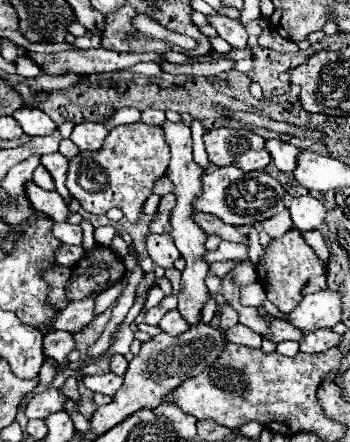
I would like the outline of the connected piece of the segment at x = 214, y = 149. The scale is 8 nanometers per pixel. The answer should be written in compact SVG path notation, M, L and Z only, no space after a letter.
M216 128L204 134L204 146L214 166L238 166L244 172L264 170L270 154L264 150L264 138L252 130Z

